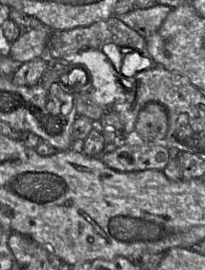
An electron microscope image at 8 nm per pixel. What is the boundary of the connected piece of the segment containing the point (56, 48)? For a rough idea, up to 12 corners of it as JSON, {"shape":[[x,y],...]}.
{"shape":[[117,16],[53,30],[46,57],[118,46],[150,57],[146,39]]}

